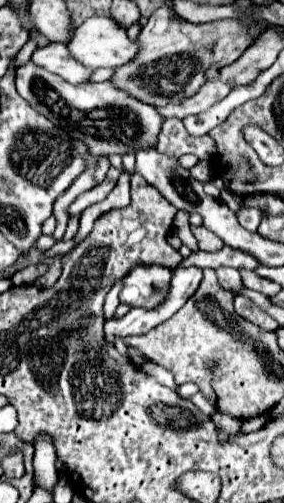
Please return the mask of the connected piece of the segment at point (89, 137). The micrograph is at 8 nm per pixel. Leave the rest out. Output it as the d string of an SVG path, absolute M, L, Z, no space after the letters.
M26 62L24 66L18 68L16 90L26 102L30 102L30 106L34 106L34 110L58 122L58 126L62 126L62 130L66 130L72 138L86 142L88 152L92 156L100 154L124 156L156 146L164 122L164 118L158 114L156 108L132 98L130 94L118 90L110 82L70 84L58 78L58 74L38 68L32 62Z

